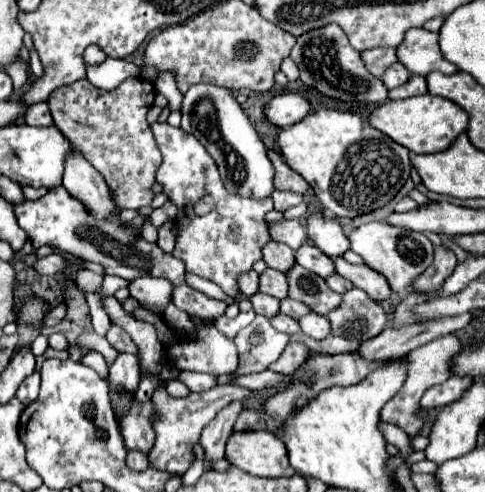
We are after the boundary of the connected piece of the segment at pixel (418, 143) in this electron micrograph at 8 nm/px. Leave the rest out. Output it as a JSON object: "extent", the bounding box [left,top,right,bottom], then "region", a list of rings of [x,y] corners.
{"extent":[368,95,468,153],"region":[[[418,95],[412,99],[400,99],[400,101],[384,101],[380,107],[376,107],[368,123],[376,127],[378,131],[386,133],[392,141],[404,145],[412,153],[438,153],[450,147],[450,143],[466,131],[468,127],[468,115],[452,101],[436,95]]]}

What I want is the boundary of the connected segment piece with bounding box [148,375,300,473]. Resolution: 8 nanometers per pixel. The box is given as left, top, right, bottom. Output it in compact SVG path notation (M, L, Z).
M284 375L278 383L260 389L260 391L252 391L252 389L244 389L244 387L236 387L232 383L226 385L216 385L210 391L202 391L202 393L190 393L188 397L176 399L172 397L164 385L156 387L154 395L152 395L152 403L154 403L154 411L158 415L158 419L154 421L154 433L156 433L156 443L148 455L150 467L162 469L162 471L172 471L172 473L186 473L188 467L194 463L196 455L192 451L192 447L200 441L200 433L202 429L214 419L214 415L226 407L230 401L236 399L258 399L258 401L266 401L272 395L278 395L280 391L286 391L290 387L290 383L294 379L300 379L298 375Z

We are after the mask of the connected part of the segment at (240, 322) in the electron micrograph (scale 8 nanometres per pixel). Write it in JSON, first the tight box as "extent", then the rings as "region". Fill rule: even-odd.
{"extent":[216,309,256,339],"region":[[[252,309],[246,311],[246,313],[240,313],[240,315],[234,317],[234,319],[222,315],[222,317],[216,319],[216,329],[218,329],[222,335],[226,335],[228,339],[234,339],[240,329],[244,329],[244,327],[248,327],[248,323],[252,323],[254,317],[256,317],[256,315],[254,315]]]}

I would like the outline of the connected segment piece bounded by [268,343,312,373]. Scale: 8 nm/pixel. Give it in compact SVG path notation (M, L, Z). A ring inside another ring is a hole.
M288 343L284 353L280 355L280 359L274 361L272 367L268 367L268 369L276 371L276 373L294 373L296 369L302 367L302 363L304 363L304 359L308 359L308 355L312 355L312 351L304 343Z

